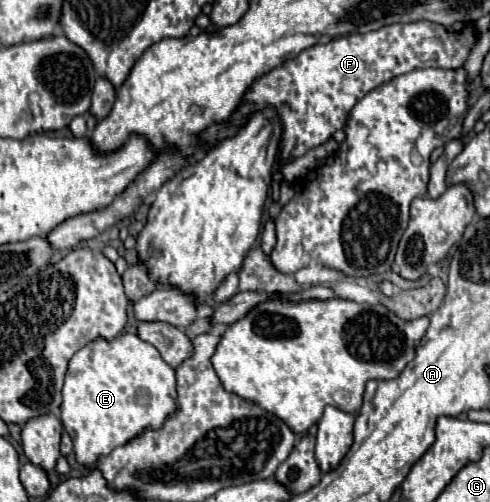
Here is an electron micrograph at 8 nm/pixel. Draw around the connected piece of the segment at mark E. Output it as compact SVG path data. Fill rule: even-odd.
M138 321L138 335L122 333L112 341L94 339L76 351L68 361L60 405L60 419L72 437L76 461L94 469L100 455L112 453L148 427L160 429L164 419L178 409L172 367L178 367L190 355L192 341L184 331L162 321Z

